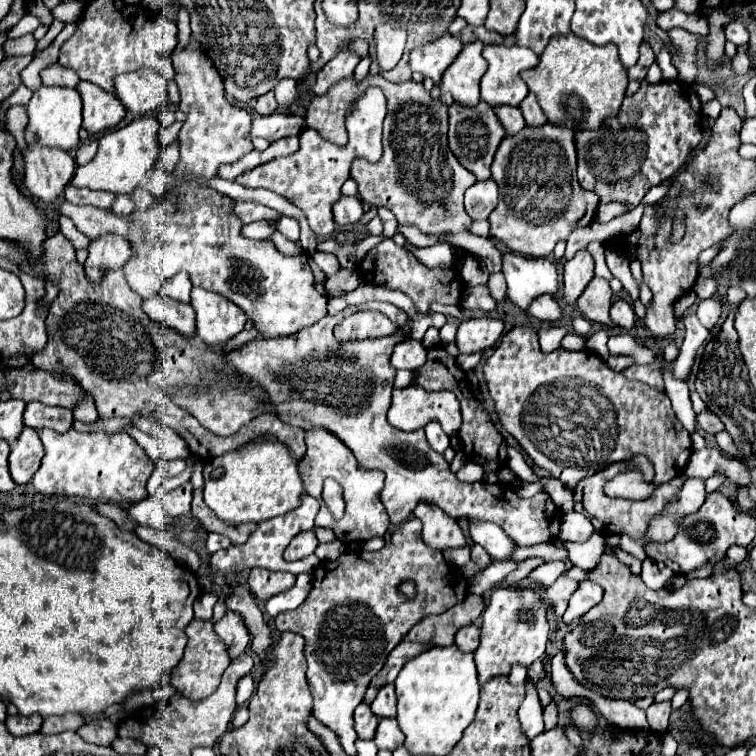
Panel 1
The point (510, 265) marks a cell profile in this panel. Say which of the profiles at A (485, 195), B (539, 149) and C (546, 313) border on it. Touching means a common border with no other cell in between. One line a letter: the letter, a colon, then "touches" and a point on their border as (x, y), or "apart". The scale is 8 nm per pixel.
A: apart
B: touches (529, 257)
C: touches (538, 296)

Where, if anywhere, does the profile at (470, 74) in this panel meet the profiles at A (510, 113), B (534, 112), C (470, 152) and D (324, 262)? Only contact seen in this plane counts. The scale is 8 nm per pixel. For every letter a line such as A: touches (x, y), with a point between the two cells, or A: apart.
A: apart
B: apart
C: touches (467, 104)
D: apart

